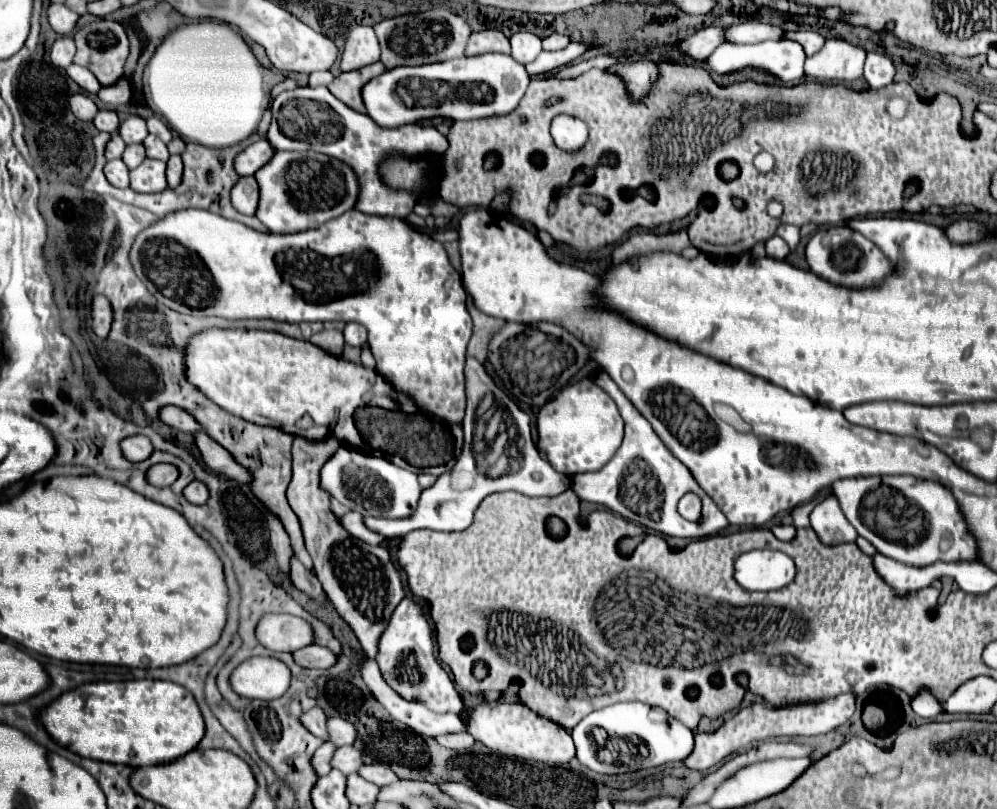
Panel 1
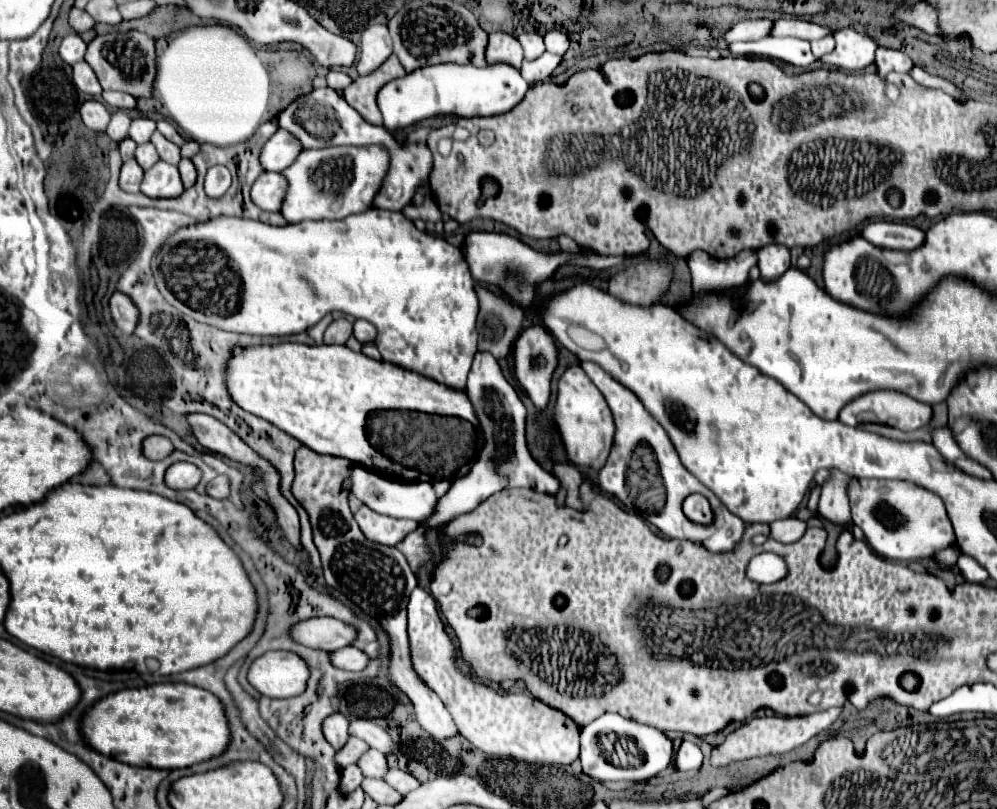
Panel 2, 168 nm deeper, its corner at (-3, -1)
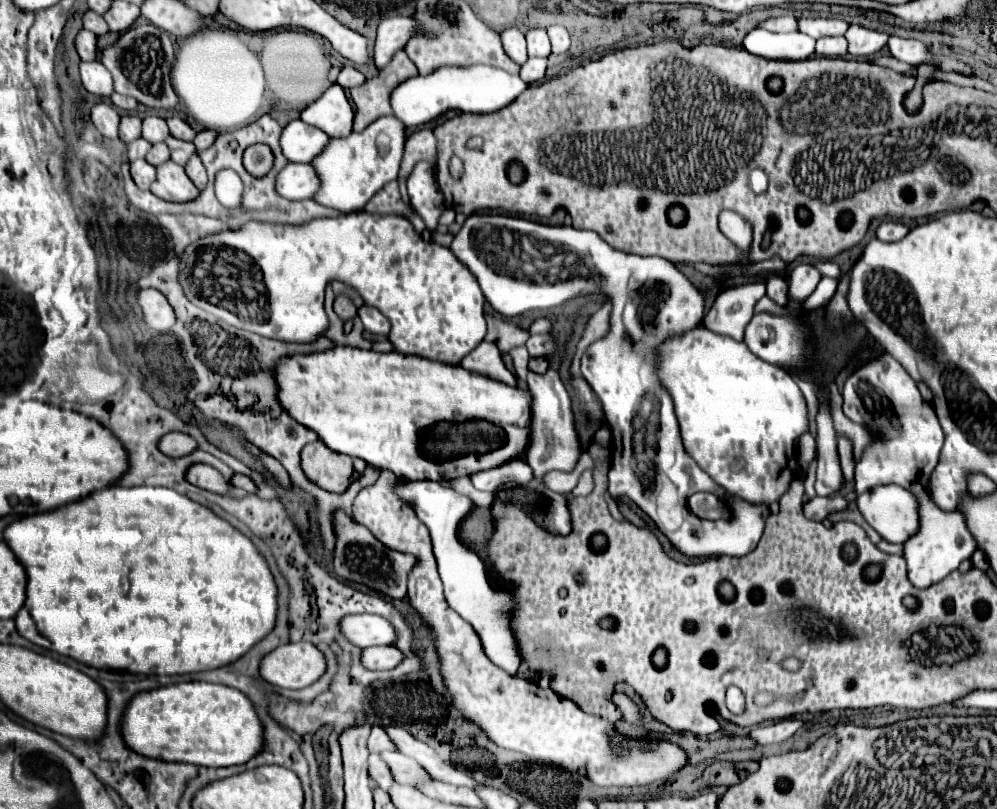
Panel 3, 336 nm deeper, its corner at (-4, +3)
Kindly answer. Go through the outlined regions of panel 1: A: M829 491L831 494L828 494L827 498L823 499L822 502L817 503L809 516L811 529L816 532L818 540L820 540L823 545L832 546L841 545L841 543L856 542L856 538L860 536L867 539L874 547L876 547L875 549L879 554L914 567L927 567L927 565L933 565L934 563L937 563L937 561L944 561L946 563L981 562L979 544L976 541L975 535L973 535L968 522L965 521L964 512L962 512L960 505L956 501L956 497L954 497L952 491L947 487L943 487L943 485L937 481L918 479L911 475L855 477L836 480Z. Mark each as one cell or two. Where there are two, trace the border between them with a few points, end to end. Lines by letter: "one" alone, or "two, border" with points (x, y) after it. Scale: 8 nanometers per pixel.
A: two, border (831, 493), (839, 503), (844, 517), (858, 535)

